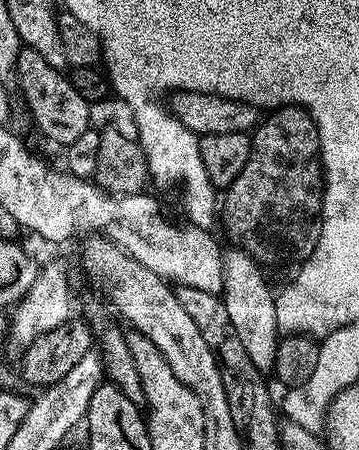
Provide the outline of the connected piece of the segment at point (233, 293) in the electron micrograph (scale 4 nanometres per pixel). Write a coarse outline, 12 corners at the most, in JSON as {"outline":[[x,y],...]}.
{"outline":[[237,245],[222,252],[221,298],[264,373],[281,332],[260,264]]}

